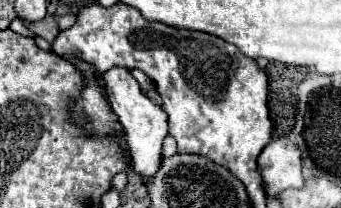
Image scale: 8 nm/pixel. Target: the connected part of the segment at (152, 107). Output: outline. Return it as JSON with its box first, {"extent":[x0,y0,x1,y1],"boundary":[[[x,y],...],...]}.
{"extent":[102,67,168,177],"boundary":[[[112,67],[108,71],[102,73],[102,79],[106,83],[106,97],[114,109],[114,113],[118,115],[124,133],[126,133],[126,141],[130,147],[130,155],[132,155],[132,169],[146,177],[152,177],[158,171],[158,165],[162,161],[162,141],[168,133],[168,117],[162,111],[162,107],[158,107],[156,103],[152,103],[142,91],[138,81],[132,77],[132,73],[126,67]]]}

